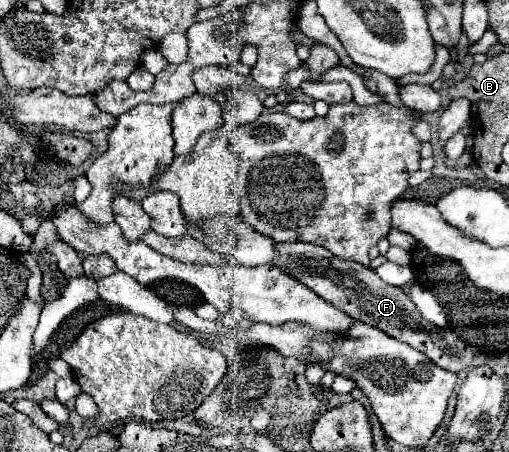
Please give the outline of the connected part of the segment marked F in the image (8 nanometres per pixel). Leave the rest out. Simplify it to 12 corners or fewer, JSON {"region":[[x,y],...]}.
{"region":[[275,242],[275,266],[349,318],[461,372],[471,346],[407,294],[321,246]]}

